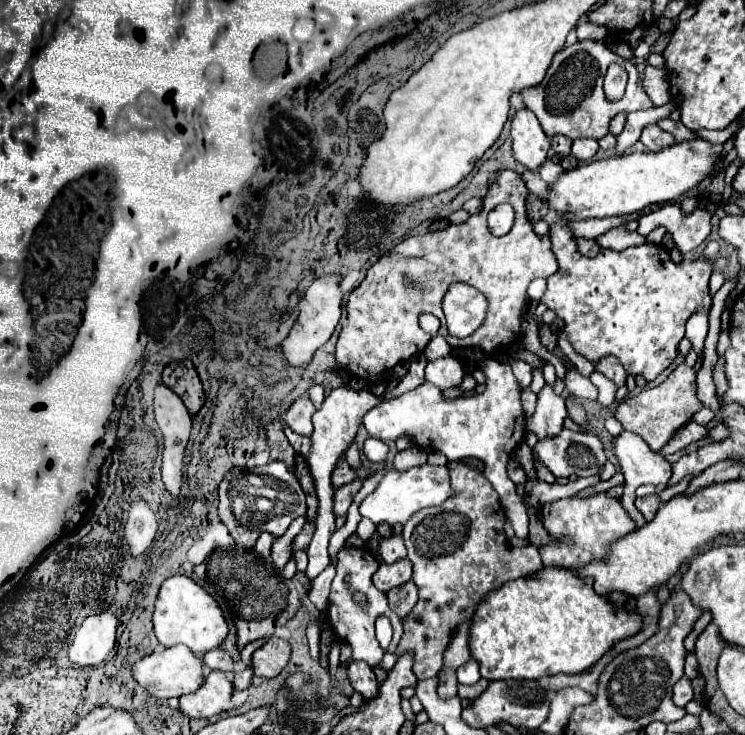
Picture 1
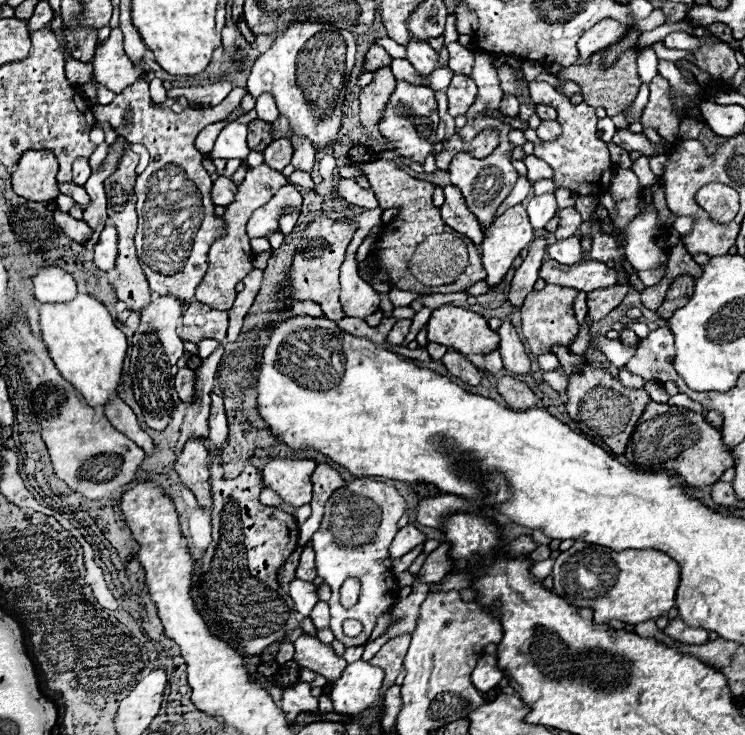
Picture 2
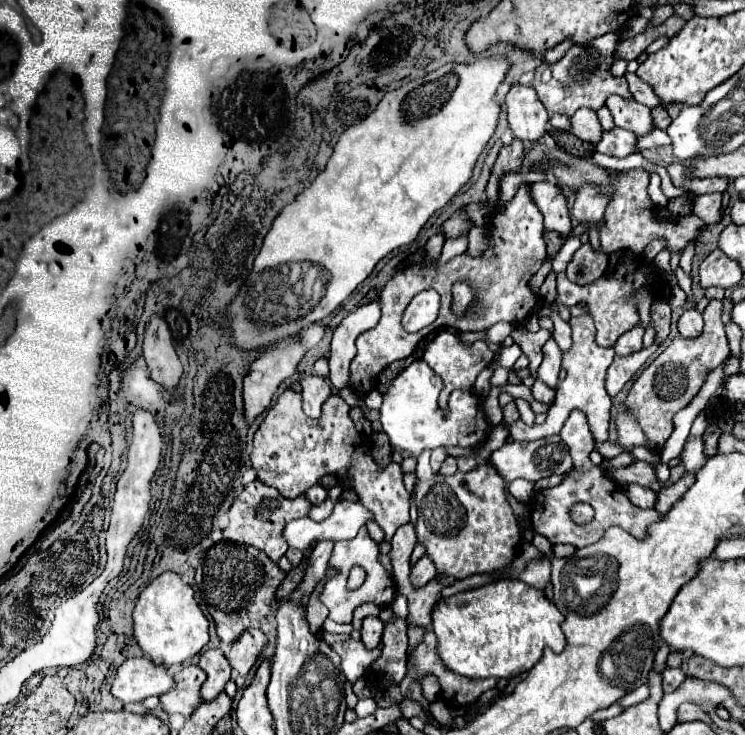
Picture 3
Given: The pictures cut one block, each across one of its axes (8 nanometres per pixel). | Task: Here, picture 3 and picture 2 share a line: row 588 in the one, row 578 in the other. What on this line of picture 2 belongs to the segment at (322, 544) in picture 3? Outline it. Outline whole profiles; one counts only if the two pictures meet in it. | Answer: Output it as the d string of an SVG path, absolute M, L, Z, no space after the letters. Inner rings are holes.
M308 546L300 554L300 562L298 562L298 568L296 568L296 578L306 582L313 582L316 578L316 570L314 570L314 550L308 548Z

